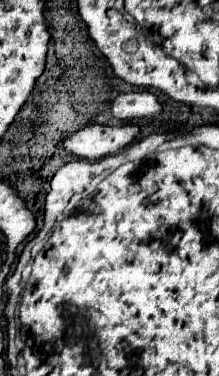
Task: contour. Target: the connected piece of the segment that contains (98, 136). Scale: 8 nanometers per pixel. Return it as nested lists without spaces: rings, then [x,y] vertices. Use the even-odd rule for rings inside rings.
[[[134,124],[124,126],[86,126],[78,132],[74,132],[70,138],[66,138],[60,146],[80,158],[98,160],[108,154],[118,152],[120,148],[128,146],[136,136],[140,128]]]

